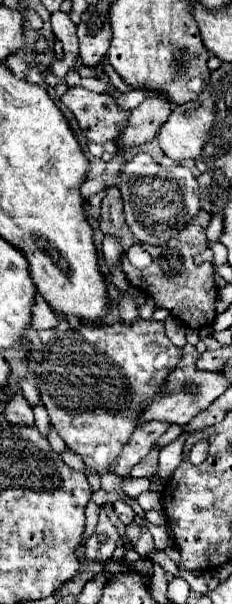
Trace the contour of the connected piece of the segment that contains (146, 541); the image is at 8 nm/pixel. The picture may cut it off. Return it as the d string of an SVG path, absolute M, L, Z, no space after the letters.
M148 530L142 532L142 536L140 536L138 544L136 544L136 550L138 550L140 556L146 556L150 550L154 550L154 540L152 540L152 536L150 536Z

